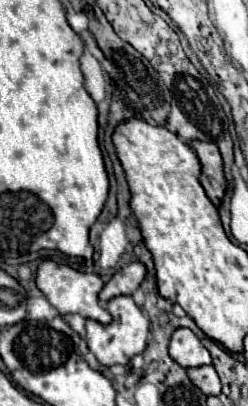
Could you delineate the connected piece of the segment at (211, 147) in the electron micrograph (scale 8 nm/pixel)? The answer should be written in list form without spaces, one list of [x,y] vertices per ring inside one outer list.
[[[193,140],[189,142],[189,146],[195,150],[199,162],[201,162],[201,186],[205,188],[209,200],[219,206],[221,198],[227,190],[227,178],[223,174],[223,160],[221,154],[217,150],[215,144],[211,142],[201,142],[201,140]]]

